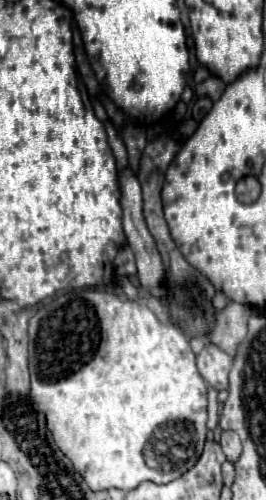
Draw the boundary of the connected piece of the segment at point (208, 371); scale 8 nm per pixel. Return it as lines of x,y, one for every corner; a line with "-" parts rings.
208,343
198,355
198,373
214,391
222,391
228,387
230,367
232,357
222,349
218,349
214,343

